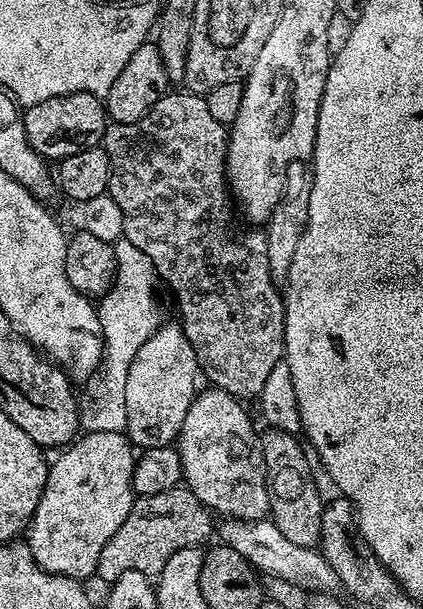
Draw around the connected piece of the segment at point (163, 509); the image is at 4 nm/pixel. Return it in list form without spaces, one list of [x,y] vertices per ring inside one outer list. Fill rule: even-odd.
[[[185,486],[169,490],[165,494],[140,496],[132,504],[125,522],[121,522],[121,530],[105,542],[105,550],[101,550],[97,575],[107,581],[121,578],[125,570],[141,570],[141,574],[152,578],[177,554],[177,550],[185,550],[202,545],[207,535],[212,535],[212,513]]]

